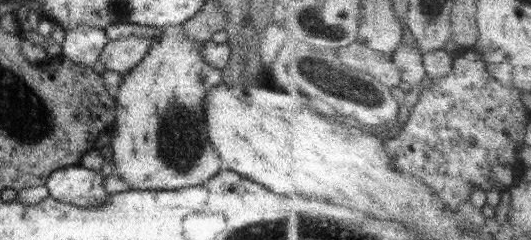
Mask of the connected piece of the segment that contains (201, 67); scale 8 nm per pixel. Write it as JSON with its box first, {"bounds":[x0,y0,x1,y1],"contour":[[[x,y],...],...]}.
{"bounds":[107,26,222,191],"contour":[[[179,26],[179,32],[165,32],[162,36],[153,38],[151,43],[151,49],[149,53],[145,55],[145,59],[139,63],[135,68],[130,69],[122,77],[122,82],[114,89],[113,98],[115,99],[116,117],[114,124],[111,127],[112,142],[107,148],[107,153],[111,160],[115,162],[113,174],[119,176],[123,181],[128,183],[130,189],[133,190],[155,190],[155,191],[167,191],[177,190],[185,187],[193,187],[201,185],[212,178],[216,173],[219,173],[219,165],[222,159],[217,155],[217,151],[207,137],[207,131],[205,131],[205,110],[204,99],[211,89],[217,87],[222,83],[222,70],[218,70],[211,65],[208,65],[203,61],[203,55],[201,55],[201,43],[197,41],[191,41],[188,37],[181,32],[182,29]]]}

